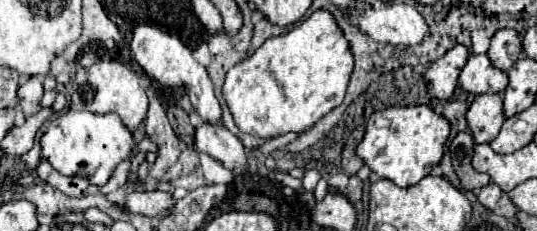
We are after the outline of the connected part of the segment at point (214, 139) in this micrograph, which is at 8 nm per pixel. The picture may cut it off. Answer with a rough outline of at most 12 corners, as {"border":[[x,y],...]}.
{"border":[[221,122],[195,128],[195,148],[229,170],[247,166],[243,144]]}

